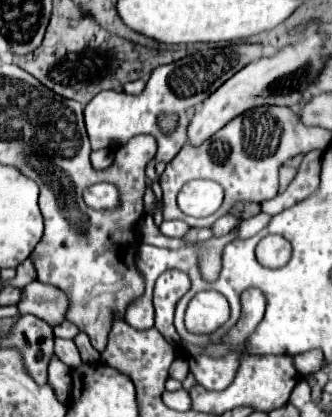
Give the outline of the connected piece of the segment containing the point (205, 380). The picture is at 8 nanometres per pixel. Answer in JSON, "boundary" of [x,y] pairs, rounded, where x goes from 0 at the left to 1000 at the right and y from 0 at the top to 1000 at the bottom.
{"boundary":[[[693,847],[675,861],[633,861],[620,851],[596,851],[578,866],[584,880],[572,880],[572,894],[584,899],[590,918],[608,923],[614,933],[669,938],[705,909],[705,890],[717,880],[717,856],[723,856],[717,847]]]}

